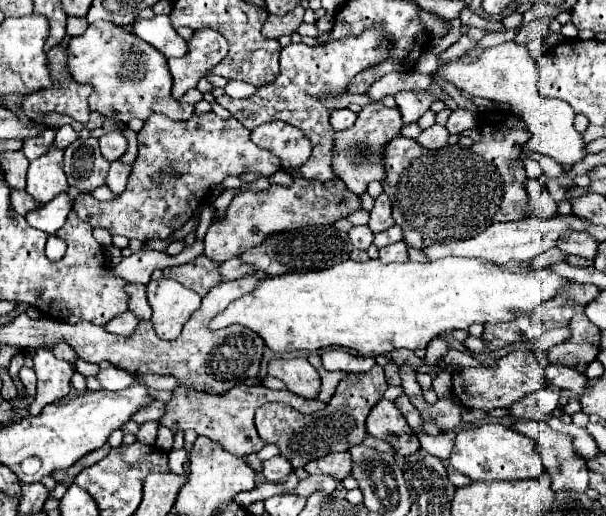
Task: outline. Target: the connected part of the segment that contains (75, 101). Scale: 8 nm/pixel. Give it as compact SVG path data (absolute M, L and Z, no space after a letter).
M55 46L53 50L49 50L47 58L49 58L49 76L51 76L51 80L55 82L55 86L53 86L53 88L39 90L39 92L29 94L29 96L23 96L23 100L21 100L21 104L19 104L21 110L23 110L31 120L37 120L39 116L43 116L43 114L47 114L47 112L55 112L55 114L67 114L67 116L71 116L71 118L87 124L89 114L91 114L89 102L87 102L87 98L89 98L89 94L91 94L91 86L89 86L89 84L77 84L77 82L67 74L67 70L65 70L67 52L65 52L63 46Z

